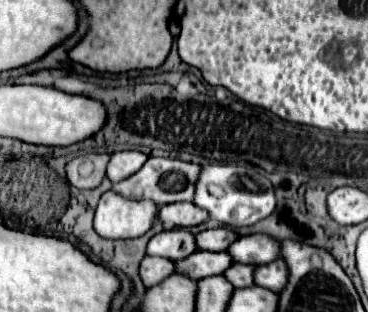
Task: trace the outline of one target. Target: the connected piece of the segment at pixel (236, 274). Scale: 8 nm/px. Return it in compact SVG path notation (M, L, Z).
M234 264L224 276L234 284L234 288L246 288L254 284L254 270L256 266L252 264Z

